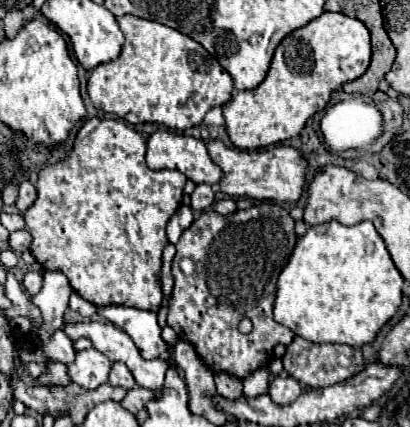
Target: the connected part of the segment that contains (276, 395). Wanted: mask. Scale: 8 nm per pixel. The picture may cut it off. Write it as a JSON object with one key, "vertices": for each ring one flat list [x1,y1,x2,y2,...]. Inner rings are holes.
{"vertices":[[278,374,270,382,268,394,276,404,290,404,302,394,302,384,296,382,296,378,292,378,288,374]]}

